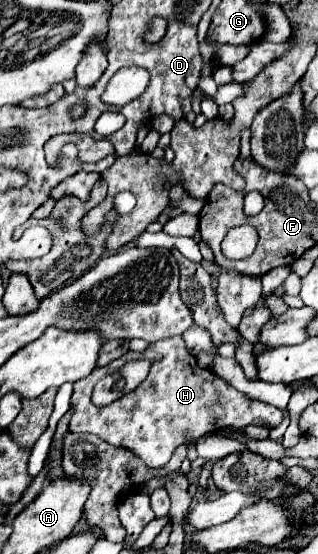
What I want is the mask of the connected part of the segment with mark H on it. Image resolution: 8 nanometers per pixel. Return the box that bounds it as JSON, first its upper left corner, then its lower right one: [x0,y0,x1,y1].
[70,337,282,467]

